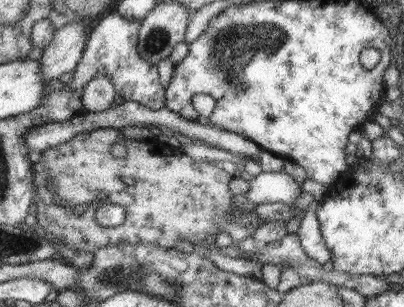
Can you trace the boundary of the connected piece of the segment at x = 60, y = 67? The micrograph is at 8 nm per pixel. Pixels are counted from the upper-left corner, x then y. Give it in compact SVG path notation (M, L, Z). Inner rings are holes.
M71 22L55 31L53 40L41 54L40 76L45 80L59 79L71 72L80 61L92 24Z

